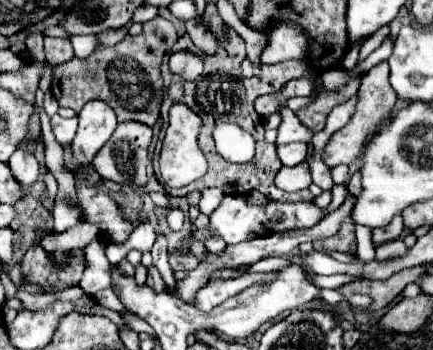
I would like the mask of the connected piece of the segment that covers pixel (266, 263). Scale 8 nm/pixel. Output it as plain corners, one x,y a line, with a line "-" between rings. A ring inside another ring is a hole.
262,258
262,260
258,260
254,266
248,266
248,268
246,268
246,272
274,272
274,270
284,268
284,266
288,266
288,264
290,264
290,260
288,260
288,258

